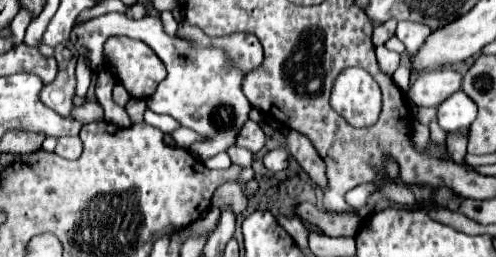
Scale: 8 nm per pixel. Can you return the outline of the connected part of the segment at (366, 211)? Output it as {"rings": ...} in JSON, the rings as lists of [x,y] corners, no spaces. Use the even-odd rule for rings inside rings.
{"rings":[[[365,183],[348,191],[346,194],[346,204],[352,206],[360,218],[368,218],[374,214],[374,206],[368,204],[368,198],[376,191],[375,184]]]}

